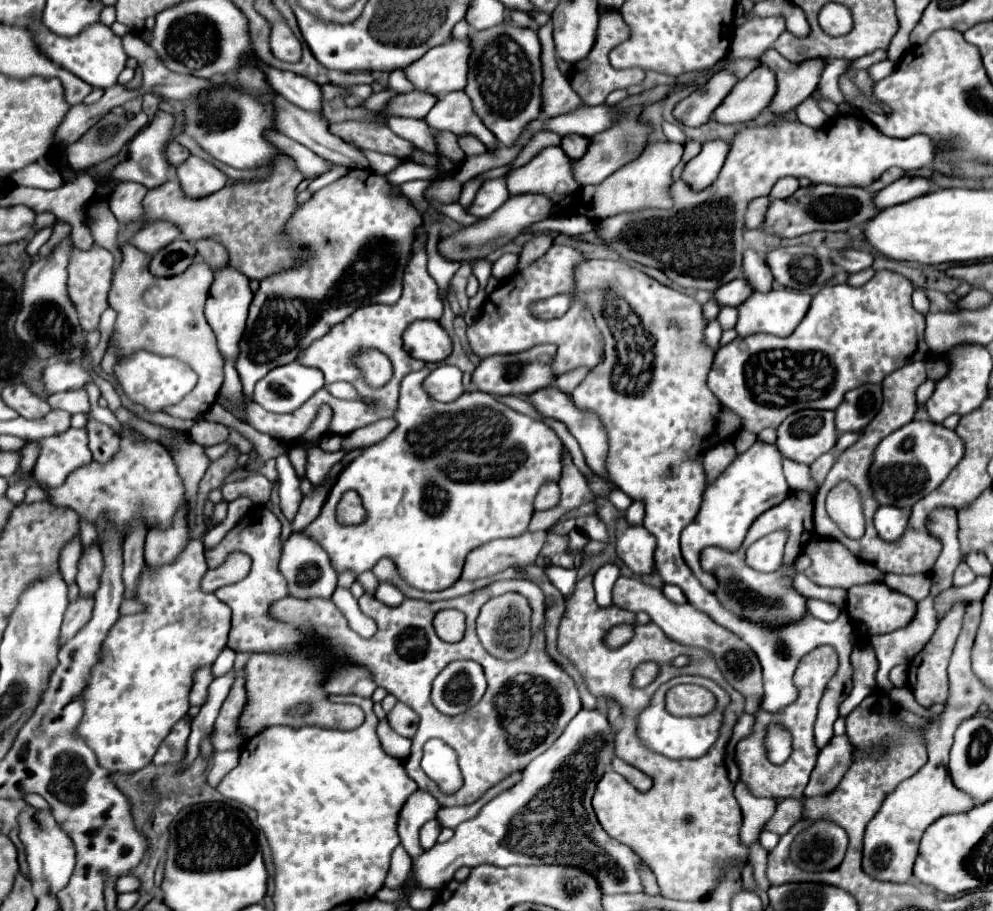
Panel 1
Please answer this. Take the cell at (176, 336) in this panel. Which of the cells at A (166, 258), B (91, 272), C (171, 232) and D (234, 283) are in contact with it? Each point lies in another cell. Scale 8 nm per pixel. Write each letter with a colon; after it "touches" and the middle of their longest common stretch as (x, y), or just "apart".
A: touches (149, 267)
B: touches (111, 285)
C: touches (138, 247)
D: touches (212, 331)

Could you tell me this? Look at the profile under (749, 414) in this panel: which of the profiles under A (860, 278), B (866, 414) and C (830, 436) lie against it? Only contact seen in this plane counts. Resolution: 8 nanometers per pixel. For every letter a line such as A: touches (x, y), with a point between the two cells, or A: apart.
A: touches (864, 284)
B: touches (856, 387)
C: touches (803, 409)

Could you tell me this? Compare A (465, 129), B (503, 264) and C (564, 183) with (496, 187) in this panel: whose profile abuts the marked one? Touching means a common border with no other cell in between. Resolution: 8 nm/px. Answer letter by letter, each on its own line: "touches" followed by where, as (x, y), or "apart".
A: apart
B: apart
C: touches (507, 186)

